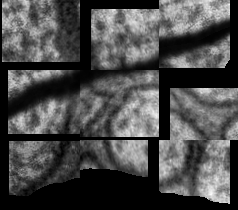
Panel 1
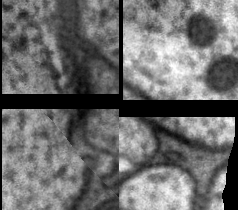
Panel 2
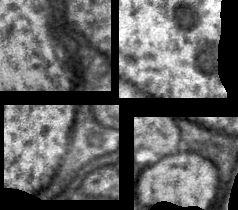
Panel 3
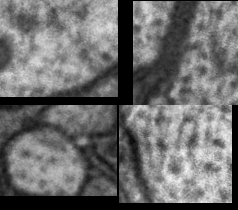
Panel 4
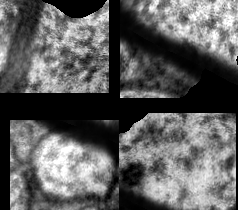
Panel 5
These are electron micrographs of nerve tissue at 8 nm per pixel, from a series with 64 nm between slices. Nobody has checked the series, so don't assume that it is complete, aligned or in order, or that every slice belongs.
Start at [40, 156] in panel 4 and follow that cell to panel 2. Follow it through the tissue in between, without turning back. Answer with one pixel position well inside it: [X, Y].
[165, 195]

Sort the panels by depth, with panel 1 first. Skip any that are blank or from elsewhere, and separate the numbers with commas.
1, 4, 5, 3, 2

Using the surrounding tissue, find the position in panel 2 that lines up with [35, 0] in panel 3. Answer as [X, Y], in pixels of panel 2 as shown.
[47, 10]

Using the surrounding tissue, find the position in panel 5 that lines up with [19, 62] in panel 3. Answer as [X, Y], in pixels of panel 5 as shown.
[182, 15]

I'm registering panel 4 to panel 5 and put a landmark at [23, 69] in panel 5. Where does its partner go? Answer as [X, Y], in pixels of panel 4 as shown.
[175, 61]

